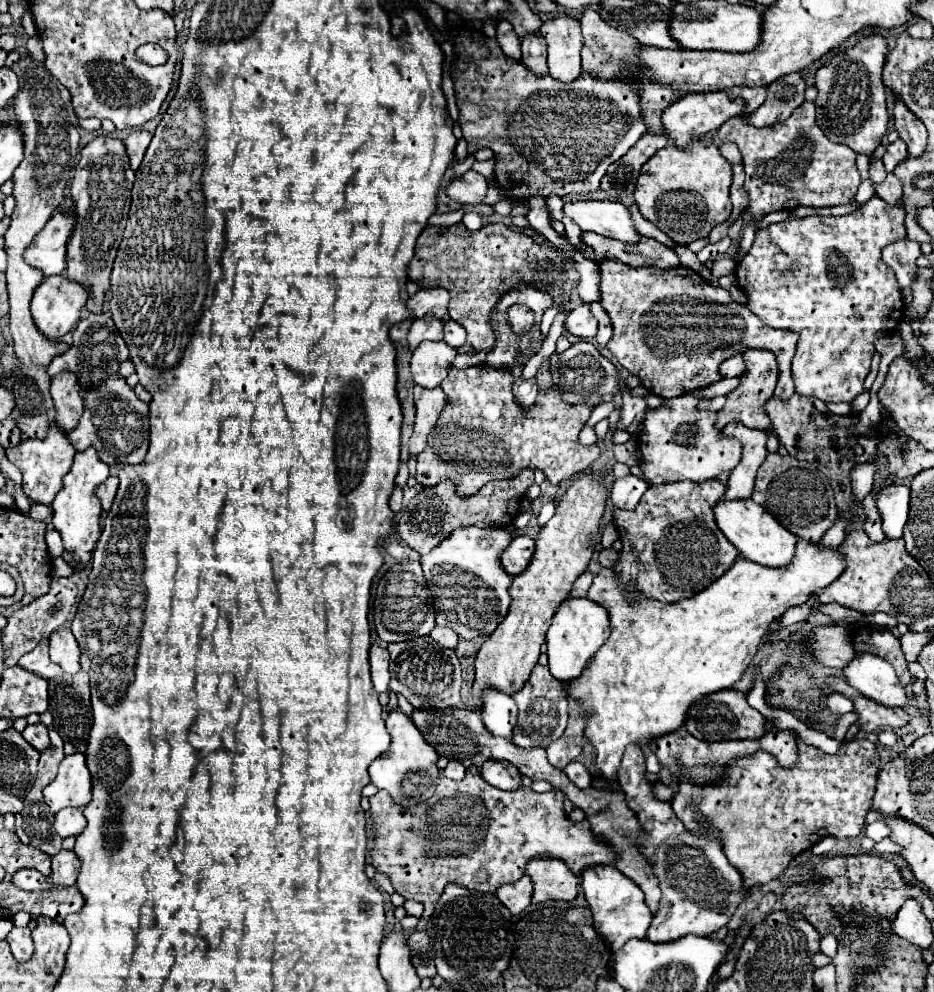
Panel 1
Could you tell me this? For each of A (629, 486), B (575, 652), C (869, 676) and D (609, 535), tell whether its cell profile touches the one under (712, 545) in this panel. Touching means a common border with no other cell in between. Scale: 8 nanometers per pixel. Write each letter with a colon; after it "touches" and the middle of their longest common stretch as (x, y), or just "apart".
A: touches (636, 504)
B: apart
C: apart
D: touches (616, 529)

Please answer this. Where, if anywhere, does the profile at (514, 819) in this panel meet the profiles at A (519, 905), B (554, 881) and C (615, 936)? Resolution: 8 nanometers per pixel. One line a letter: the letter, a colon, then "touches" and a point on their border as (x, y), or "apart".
A: touches (508, 883)
B: touches (551, 856)
C: touches (594, 866)

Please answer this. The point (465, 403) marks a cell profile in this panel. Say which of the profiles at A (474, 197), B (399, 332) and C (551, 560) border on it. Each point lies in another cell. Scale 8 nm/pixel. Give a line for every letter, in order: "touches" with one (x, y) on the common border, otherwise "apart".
A: apart
B: apart
C: touches (579, 474)

